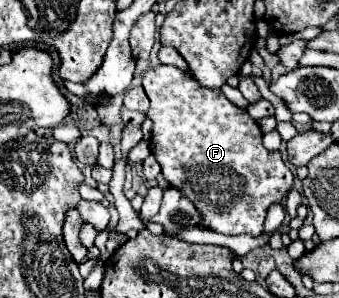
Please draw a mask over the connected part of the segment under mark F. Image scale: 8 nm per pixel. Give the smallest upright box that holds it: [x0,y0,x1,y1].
[142,64,292,236]

